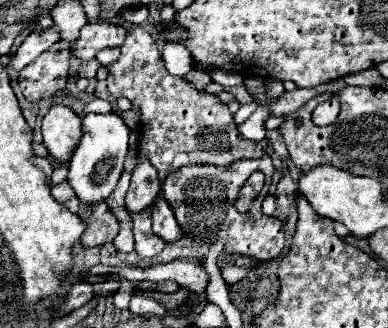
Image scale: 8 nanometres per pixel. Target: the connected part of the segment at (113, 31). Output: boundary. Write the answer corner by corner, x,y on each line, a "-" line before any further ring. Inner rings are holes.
107,22
85,24
85,28
81,28
81,36
79,36
77,44
73,44
71,52
73,52
73,56
77,56
81,60
91,60
103,48
121,46
125,36
127,36
127,30
117,24
107,24

